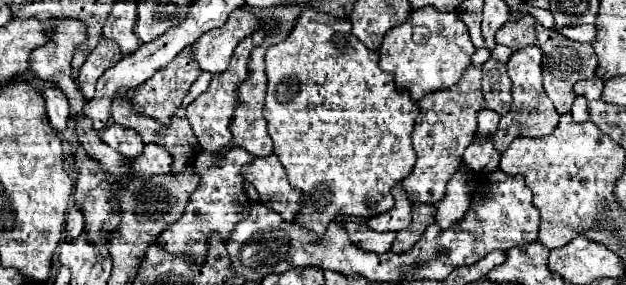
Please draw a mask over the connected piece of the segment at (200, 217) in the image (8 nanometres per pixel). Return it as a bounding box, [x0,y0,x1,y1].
[159,148,255,264]

